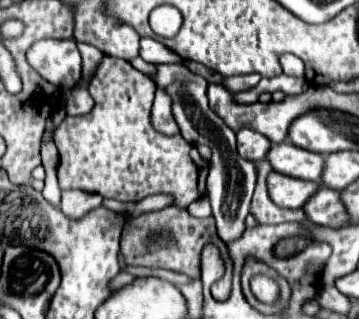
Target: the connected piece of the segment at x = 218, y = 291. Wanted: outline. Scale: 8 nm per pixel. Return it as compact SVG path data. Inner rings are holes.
M228 261L228 263L226 263L226 275L224 275L218 283L214 283L212 295L214 295L216 299L226 299L226 297L230 295L230 287L232 287L232 263Z

